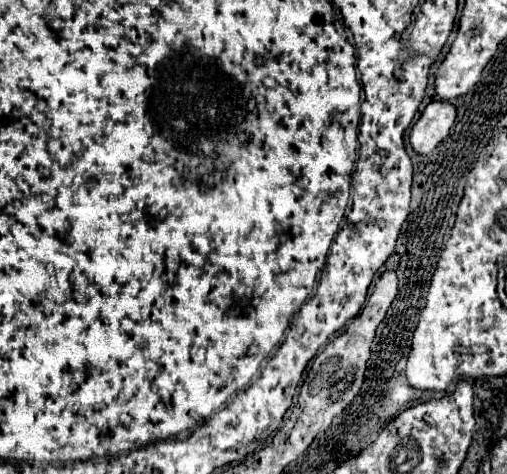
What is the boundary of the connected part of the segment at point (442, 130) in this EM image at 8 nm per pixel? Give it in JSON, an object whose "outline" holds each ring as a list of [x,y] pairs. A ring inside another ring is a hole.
{"outline":[[[432,101],[410,131],[410,143],[416,153],[426,155],[450,133],[456,121],[456,107],[450,101]]]}

